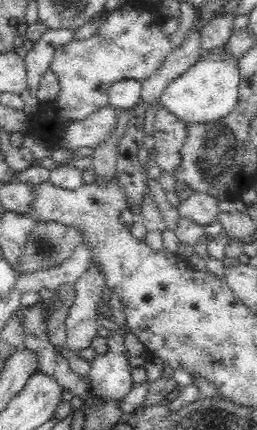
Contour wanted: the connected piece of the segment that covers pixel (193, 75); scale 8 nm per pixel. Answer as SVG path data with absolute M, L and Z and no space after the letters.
M226 45L203 53L192 66L165 87L160 105L172 112L181 122L205 124L230 115L237 106L241 76L238 70L239 57L232 57Z

